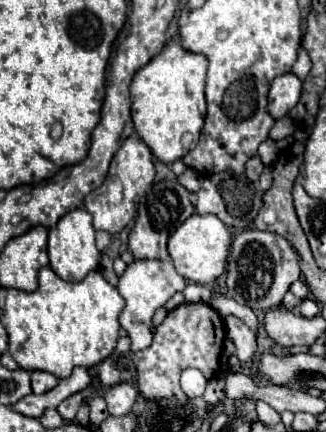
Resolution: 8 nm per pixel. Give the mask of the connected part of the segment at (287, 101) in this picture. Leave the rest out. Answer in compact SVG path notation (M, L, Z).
M292 72L276 76L270 86L270 102L268 102L270 116L276 120L286 116L298 104L300 92L302 92L302 82Z

